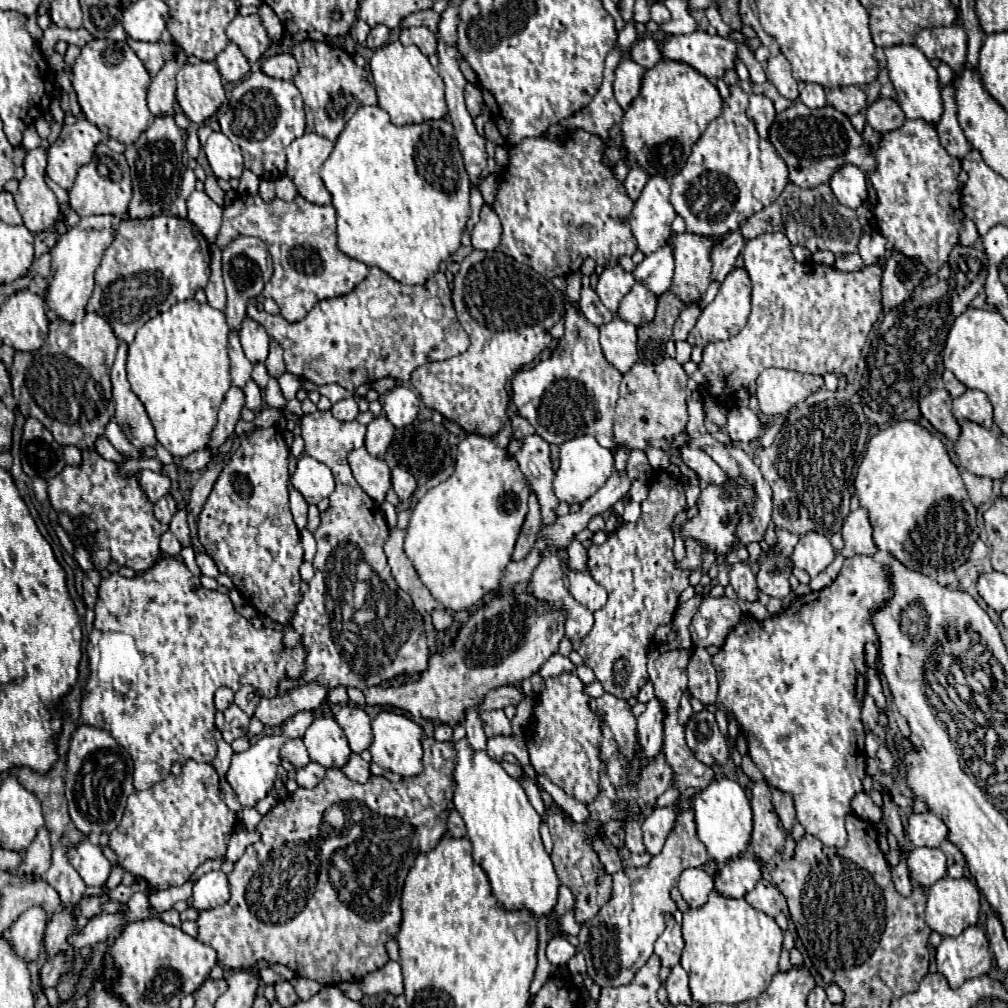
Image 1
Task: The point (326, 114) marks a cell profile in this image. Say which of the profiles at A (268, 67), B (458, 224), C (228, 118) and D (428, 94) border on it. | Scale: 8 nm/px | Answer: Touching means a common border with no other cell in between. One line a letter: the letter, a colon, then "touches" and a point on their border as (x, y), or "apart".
A: touches (296, 63)
B: touches (351, 117)
C: touches (302, 100)
D: touches (375, 93)

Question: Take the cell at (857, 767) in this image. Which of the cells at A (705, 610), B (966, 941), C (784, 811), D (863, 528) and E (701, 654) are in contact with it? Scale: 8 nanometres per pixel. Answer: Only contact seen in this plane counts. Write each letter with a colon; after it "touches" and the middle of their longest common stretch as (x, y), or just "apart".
A: touches (731, 631)
B: apart
C: touches (789, 794)
D: touches (862, 554)
E: touches (716, 678)

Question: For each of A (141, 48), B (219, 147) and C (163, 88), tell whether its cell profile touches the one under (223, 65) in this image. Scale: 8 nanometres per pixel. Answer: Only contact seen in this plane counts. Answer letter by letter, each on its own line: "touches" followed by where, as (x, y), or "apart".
A: apart
B: apart
C: apart

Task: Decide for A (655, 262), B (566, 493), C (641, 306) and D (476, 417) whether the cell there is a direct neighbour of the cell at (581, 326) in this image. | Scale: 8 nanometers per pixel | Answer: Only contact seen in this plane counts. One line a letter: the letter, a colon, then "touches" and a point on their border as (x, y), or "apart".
A: apart
B: touches (594, 437)
C: apart
D: touches (515, 374)

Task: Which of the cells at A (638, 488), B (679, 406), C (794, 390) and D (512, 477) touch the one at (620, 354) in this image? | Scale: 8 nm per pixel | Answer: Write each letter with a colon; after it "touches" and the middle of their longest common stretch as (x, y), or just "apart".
A: apart
B: touches (631, 367)
C: apart
D: apart

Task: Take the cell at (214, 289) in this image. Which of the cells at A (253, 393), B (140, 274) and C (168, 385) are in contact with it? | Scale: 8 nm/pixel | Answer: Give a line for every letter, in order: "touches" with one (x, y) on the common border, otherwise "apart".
A: apart
B: touches (210, 266)
C: touches (214, 308)

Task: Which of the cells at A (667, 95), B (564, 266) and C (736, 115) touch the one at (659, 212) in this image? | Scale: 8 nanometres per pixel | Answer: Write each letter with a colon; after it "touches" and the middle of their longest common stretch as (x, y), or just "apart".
A: touches (660, 176)
B: touches (630, 228)
C: touches (669, 199)

